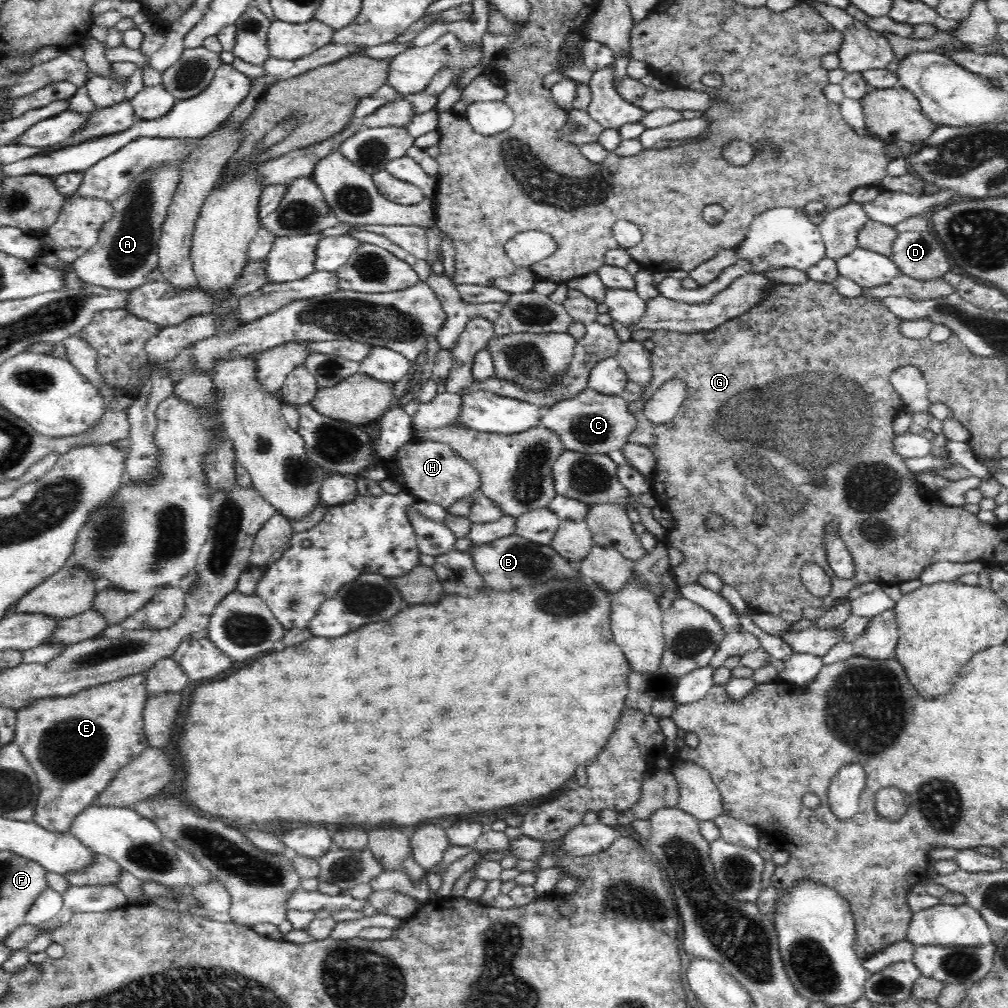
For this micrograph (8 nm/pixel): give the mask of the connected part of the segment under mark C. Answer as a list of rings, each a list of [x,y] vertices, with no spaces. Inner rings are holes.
[[[586,387],[572,399],[564,399],[555,406],[543,409],[541,423],[556,432],[567,449],[572,448],[584,454],[609,454],[623,448],[637,427],[629,404],[621,396],[604,396]]]

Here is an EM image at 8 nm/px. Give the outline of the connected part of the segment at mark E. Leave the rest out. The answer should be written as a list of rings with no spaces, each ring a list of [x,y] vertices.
[[[138,672],[112,682],[84,688],[70,696],[40,696],[18,708],[13,743],[21,749],[40,784],[40,796],[34,816],[36,823],[48,830],[68,832],[76,816],[93,804],[93,800],[108,787],[117,771],[145,752],[149,746],[142,720],[146,698],[147,673]]]

